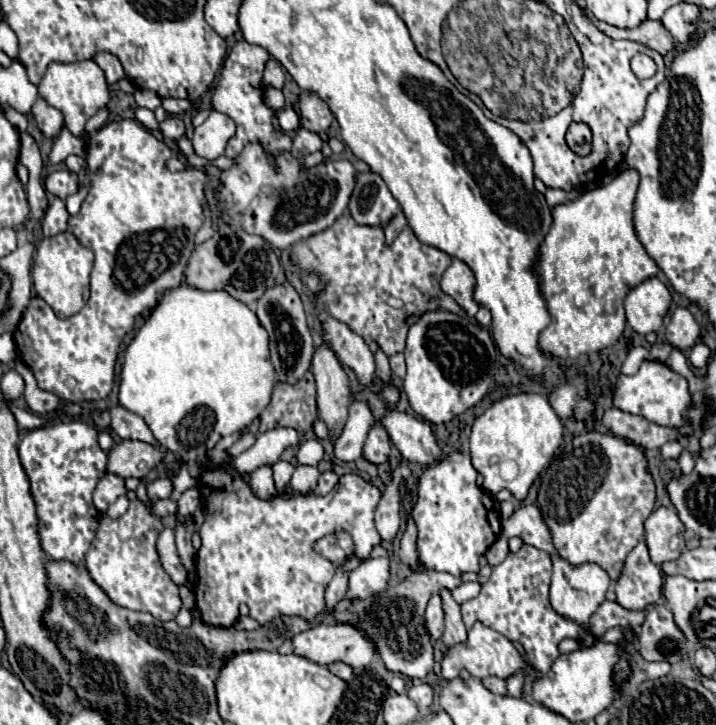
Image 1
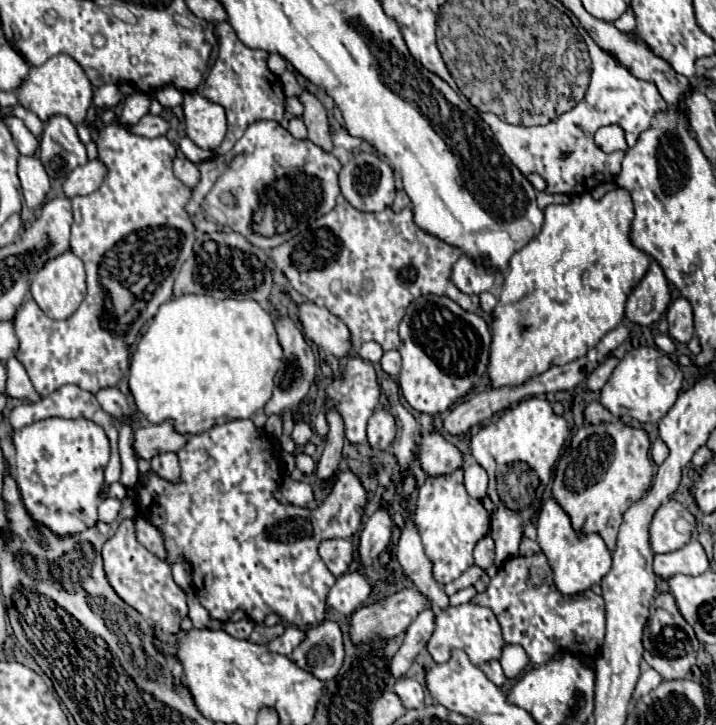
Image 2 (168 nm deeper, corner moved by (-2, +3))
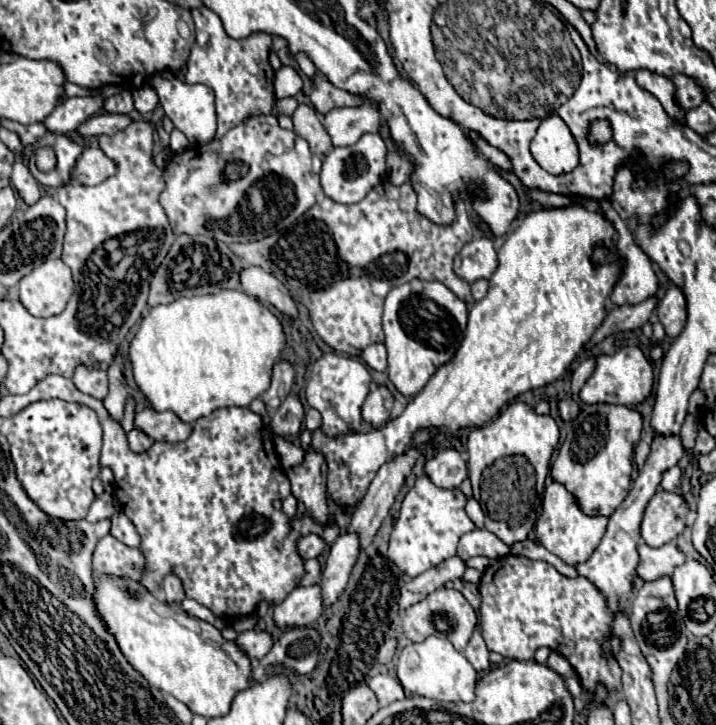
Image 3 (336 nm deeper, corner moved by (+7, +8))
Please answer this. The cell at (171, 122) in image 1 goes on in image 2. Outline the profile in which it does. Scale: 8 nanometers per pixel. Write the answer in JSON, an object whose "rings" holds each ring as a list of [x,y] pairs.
{"rings":[[[144,115],[138,123],[128,125],[130,133],[134,135],[142,135],[142,137],[158,137],[158,135],[166,135],[168,131],[168,123],[162,117],[156,115]]]}

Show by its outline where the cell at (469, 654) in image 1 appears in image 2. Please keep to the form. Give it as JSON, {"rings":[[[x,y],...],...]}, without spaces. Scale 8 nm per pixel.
{"rings":[[[464,603],[456,607],[446,607],[436,611],[434,615],[434,633],[428,641],[428,653],[436,663],[448,661],[450,649],[464,649],[468,659],[474,665],[482,665],[490,659],[500,659],[502,653],[502,637],[500,637],[500,625],[488,607],[480,607],[474,603]]]}

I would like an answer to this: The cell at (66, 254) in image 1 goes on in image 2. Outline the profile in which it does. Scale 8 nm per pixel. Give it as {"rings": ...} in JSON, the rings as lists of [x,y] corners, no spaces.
{"rings":[[[64,253],[64,257],[56,257],[36,273],[32,287],[30,287],[32,299],[38,303],[38,307],[52,319],[66,319],[70,317],[82,303],[84,293],[86,293],[86,273],[84,273],[84,263],[72,253]]]}

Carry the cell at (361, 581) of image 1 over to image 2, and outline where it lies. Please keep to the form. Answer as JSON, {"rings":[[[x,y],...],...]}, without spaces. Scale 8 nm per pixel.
{"rings":[[[352,571],[336,579],[326,597],[326,609],[336,611],[340,615],[350,615],[364,603],[368,595],[370,595],[370,585],[366,575],[360,571]]]}

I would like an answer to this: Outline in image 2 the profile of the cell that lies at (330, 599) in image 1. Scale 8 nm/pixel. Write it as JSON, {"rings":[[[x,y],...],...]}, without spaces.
{"rings":[[[326,619],[324,623],[310,627],[300,645],[292,651],[290,659],[302,671],[312,673],[320,681],[336,677],[344,661],[340,627],[332,619]]]}

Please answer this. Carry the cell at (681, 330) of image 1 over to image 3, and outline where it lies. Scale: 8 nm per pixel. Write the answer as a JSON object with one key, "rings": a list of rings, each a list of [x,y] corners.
{"rings":[[[671,286],[665,292],[663,300],[657,304],[657,316],[659,316],[659,322],[665,326],[667,336],[677,338],[685,326],[685,320],[687,320],[685,296],[683,296],[681,288]]]}

